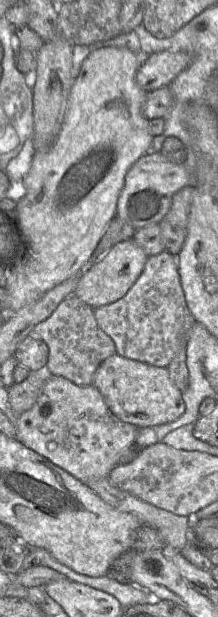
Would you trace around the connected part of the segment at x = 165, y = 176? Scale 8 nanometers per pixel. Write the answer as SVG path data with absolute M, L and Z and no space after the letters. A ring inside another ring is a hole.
M146 153L128 170L117 201L116 216L135 229L158 224L168 213L173 195L192 184L192 175L183 164L167 160L161 153Z

